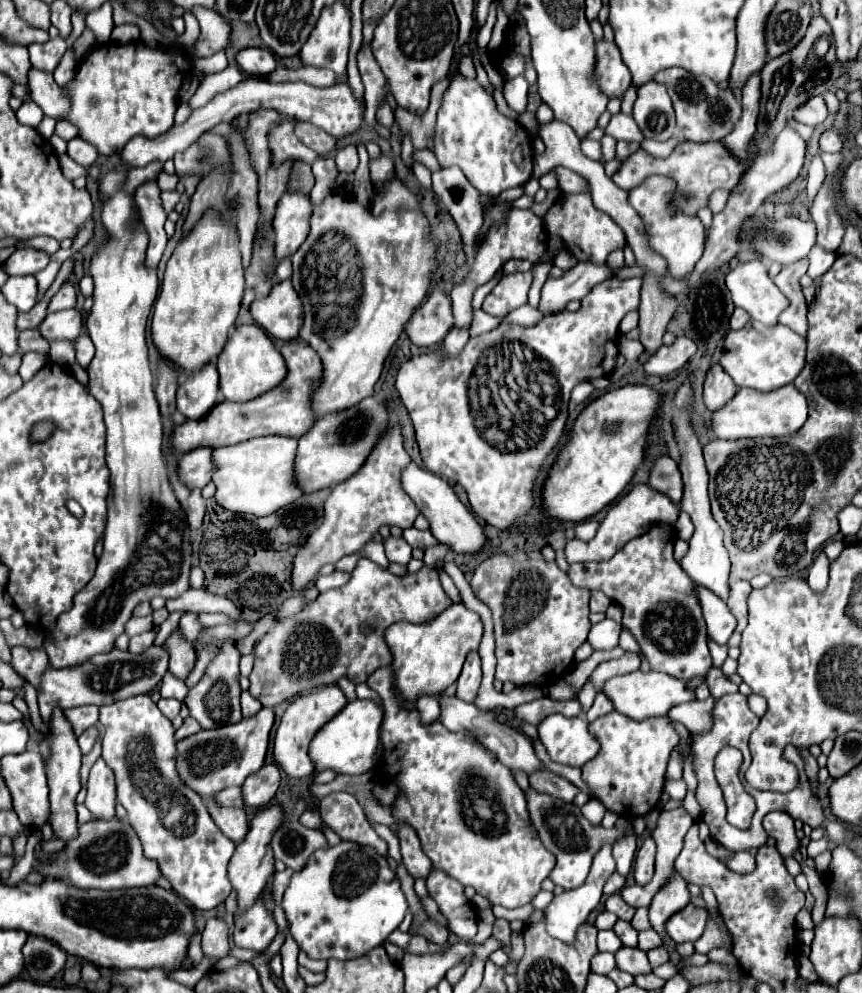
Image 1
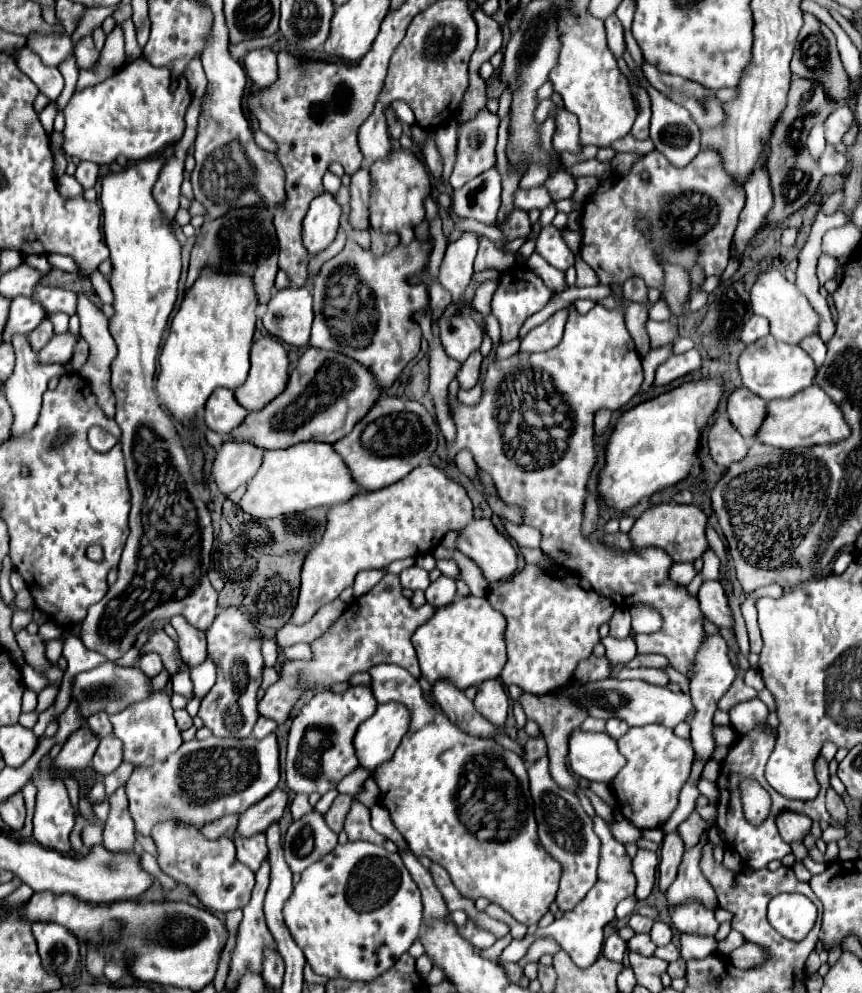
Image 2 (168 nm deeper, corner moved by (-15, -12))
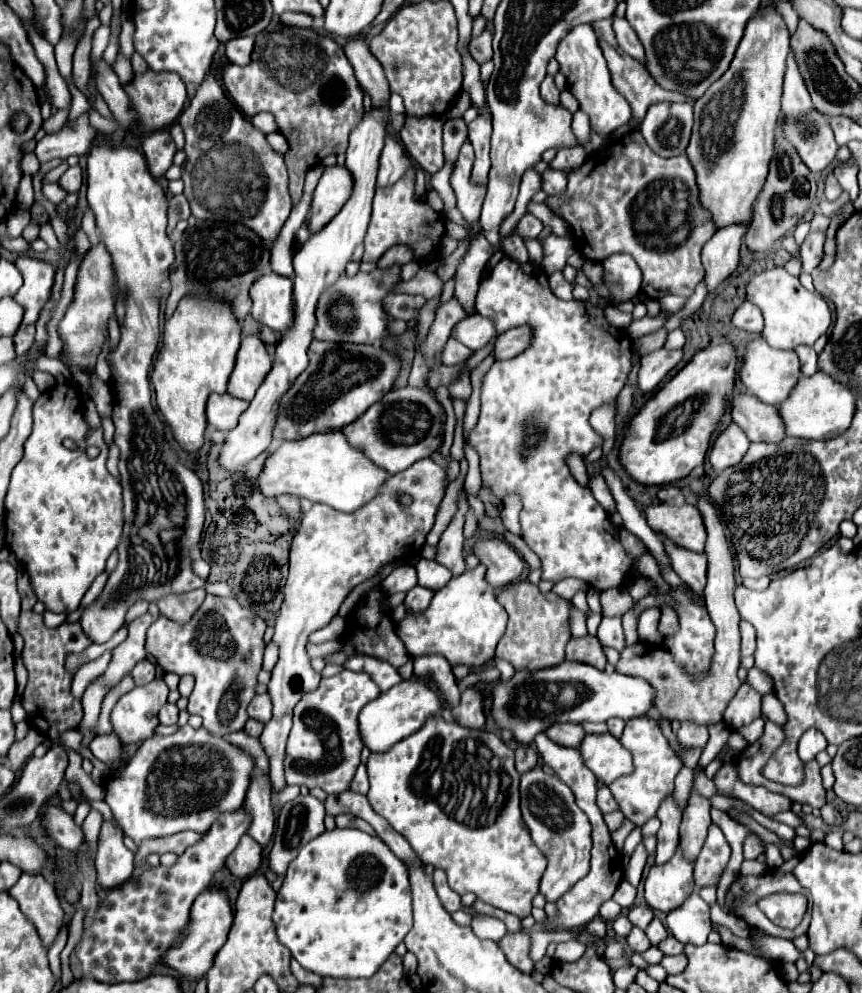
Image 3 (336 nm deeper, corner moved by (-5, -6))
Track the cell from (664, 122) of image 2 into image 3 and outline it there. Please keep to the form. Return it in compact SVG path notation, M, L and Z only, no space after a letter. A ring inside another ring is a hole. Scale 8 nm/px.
M654 103L642 119L640 133L660 157L682 155L690 141L692 103Z

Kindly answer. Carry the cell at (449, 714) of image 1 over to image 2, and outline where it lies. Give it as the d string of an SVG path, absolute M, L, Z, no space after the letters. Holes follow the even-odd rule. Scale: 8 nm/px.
M448 679L436 681L432 685L432 695L434 701L440 705L440 709L448 715L448 719L454 725L458 725L464 733L474 737L484 737L484 739L490 739L494 733L504 733L502 727L494 727L492 723L488 723L474 709L474 703L464 695L464 691L454 687Z

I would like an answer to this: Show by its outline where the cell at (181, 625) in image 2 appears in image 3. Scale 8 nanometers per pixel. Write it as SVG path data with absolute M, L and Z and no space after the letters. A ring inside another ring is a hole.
M196 589L178 597L162 597L162 601L158 601L158 609L170 621L184 625L194 617L198 607L204 603L204 597L206 597L204 589Z

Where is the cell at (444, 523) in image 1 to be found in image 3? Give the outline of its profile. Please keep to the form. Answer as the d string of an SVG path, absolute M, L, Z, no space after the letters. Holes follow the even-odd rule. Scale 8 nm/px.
M498 537L478 541L474 545L474 555L482 565L486 565L486 581L493 589L514 583L526 565L514 547Z

